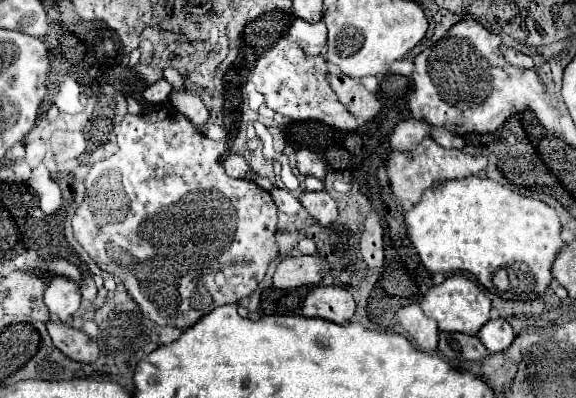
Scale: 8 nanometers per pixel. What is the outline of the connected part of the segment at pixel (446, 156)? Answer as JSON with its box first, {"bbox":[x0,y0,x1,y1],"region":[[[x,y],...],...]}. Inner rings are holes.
{"bbox":[387,137,488,211],"region":[[[425,137],[409,155],[399,151],[389,151],[387,173],[392,193],[400,201],[403,209],[409,211],[419,203],[425,187],[429,189],[429,187],[437,185],[435,179],[447,181],[447,179],[455,179],[455,177],[481,175],[487,165],[488,158],[486,156],[473,155],[471,157],[469,153],[463,153],[463,151],[457,151],[457,149],[443,149],[439,143],[433,141],[433,137]]]}

